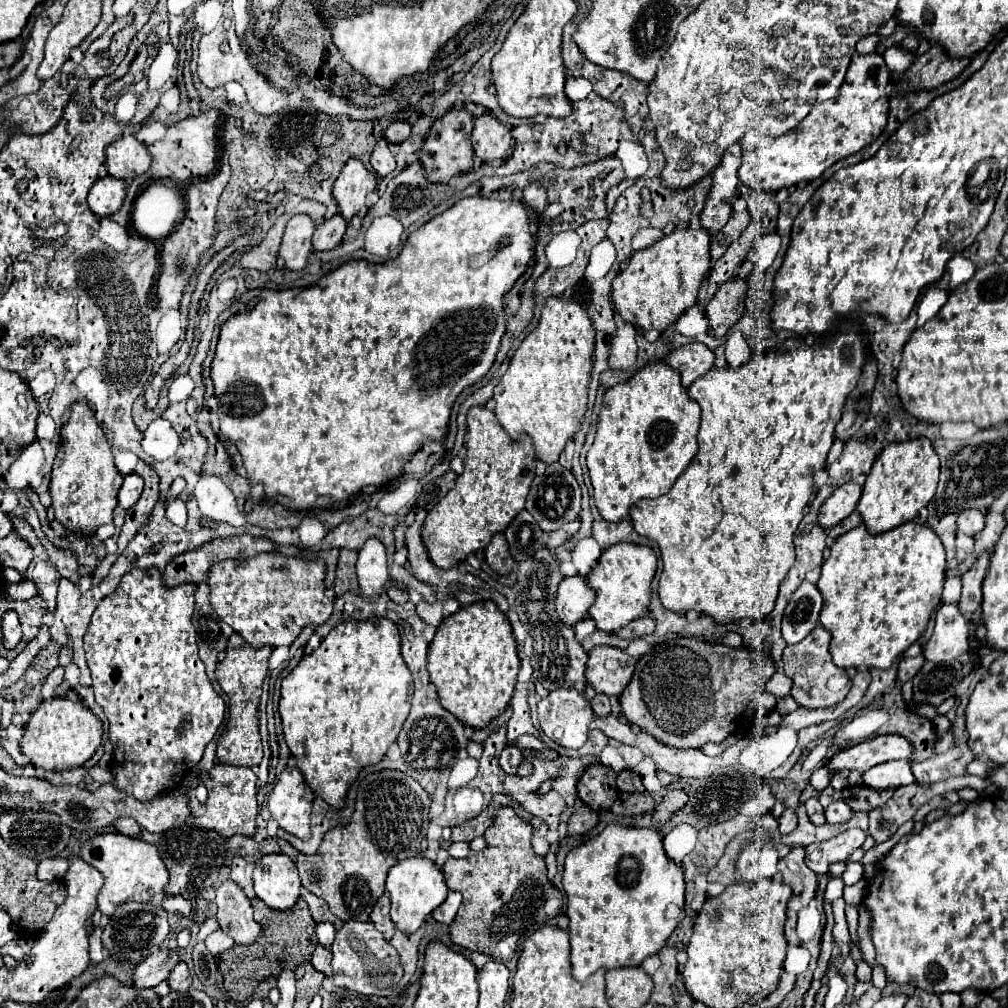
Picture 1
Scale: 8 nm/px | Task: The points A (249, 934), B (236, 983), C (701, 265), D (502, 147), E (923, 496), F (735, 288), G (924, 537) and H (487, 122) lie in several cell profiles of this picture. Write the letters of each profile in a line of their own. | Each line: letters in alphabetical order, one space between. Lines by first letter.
A
B
C
D H
E
F
G

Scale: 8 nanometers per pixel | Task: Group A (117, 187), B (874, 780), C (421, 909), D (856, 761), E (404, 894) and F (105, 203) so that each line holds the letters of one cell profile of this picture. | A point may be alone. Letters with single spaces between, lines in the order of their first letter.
A F
B
C E
D

